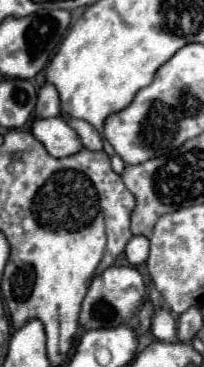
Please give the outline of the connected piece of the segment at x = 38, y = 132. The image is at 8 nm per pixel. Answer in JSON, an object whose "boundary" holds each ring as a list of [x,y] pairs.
{"boundary":[[[33,119],[31,133],[47,147],[53,157],[69,157],[83,149],[77,133],[61,119]]]}

